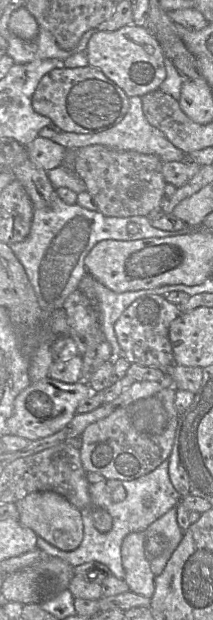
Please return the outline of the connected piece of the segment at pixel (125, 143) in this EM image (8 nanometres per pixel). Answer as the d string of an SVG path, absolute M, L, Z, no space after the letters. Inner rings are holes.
M139 96L129 97L129 109L123 119L115 126L94 134L61 131L54 135L51 140L66 149L76 149L89 145L104 145L117 150L157 155L163 162L180 162L185 155L185 153L175 147L160 130L148 123L144 117L141 97Z

